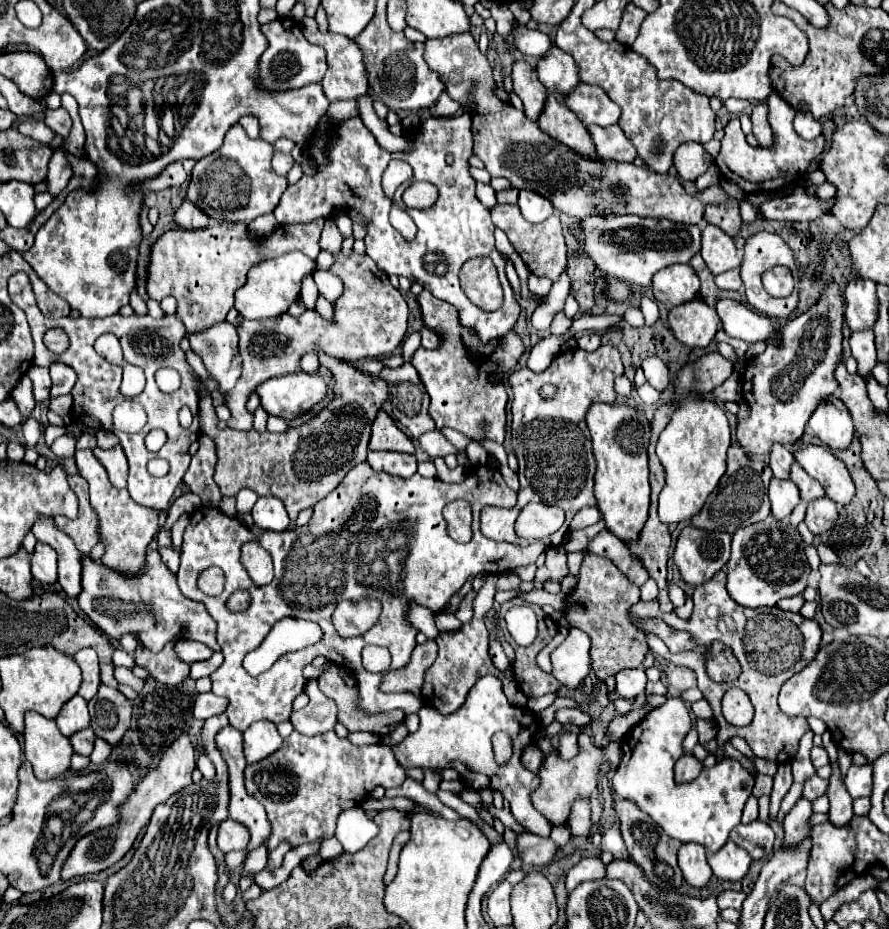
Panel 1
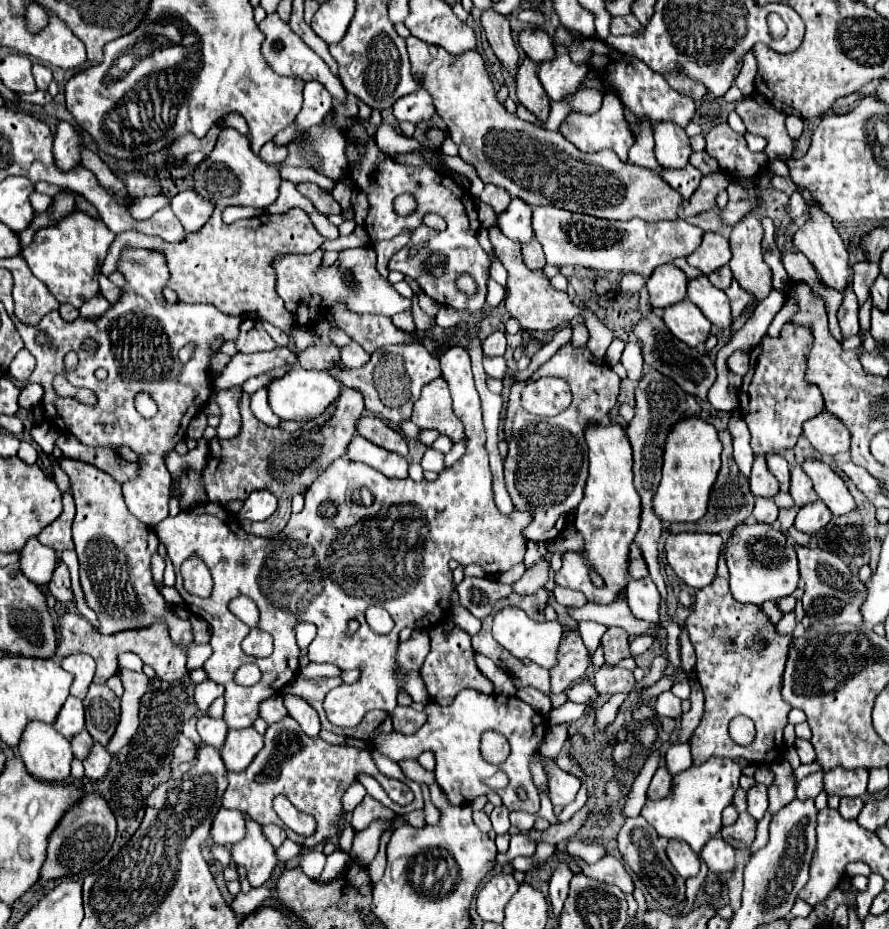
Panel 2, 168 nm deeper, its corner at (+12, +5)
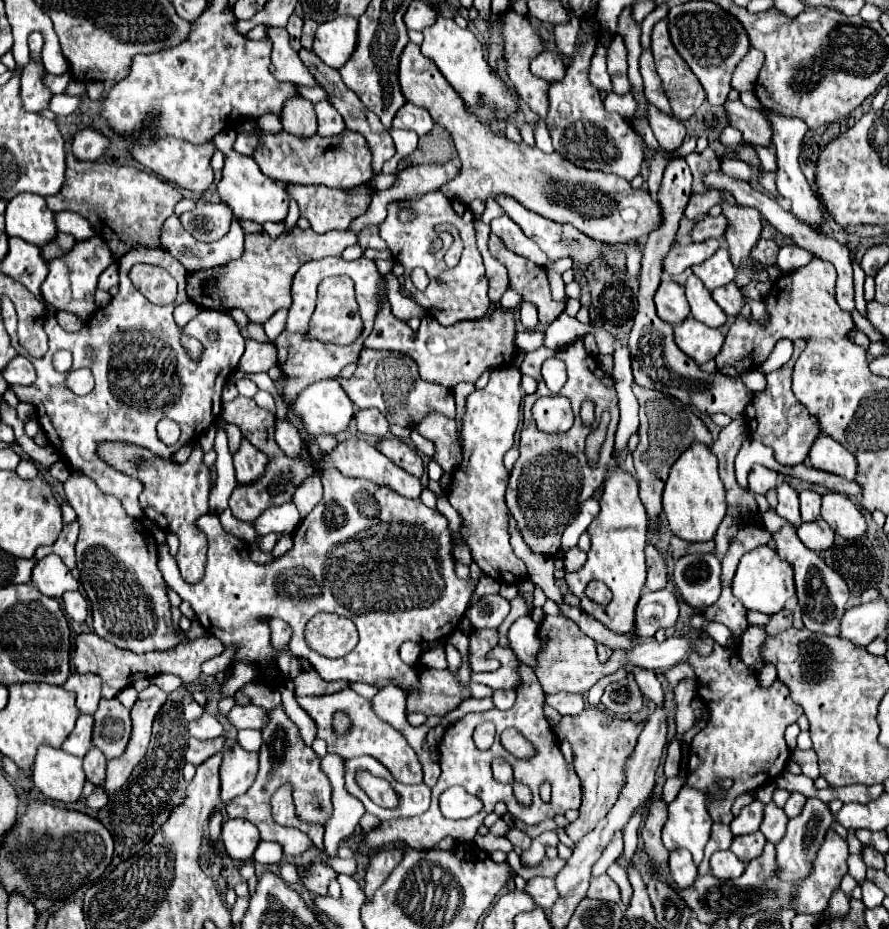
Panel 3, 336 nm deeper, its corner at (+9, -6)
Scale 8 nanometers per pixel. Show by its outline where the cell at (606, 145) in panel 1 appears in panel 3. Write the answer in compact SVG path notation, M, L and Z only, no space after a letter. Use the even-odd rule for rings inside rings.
M594 17L582 19L580 31L586 37L584 41L578 41L578 51L572 57L570 65L566 67L566 75L562 81L556 81L548 89L550 99L550 111L546 117L546 123L552 133L554 149L572 161L578 167L586 169L600 169L606 173L616 173L628 181L632 181L642 167L644 155L640 137L630 129L630 125L624 121L618 113L608 113L602 105L598 89L590 83L588 71L590 71L590 59L598 41L598 21Z

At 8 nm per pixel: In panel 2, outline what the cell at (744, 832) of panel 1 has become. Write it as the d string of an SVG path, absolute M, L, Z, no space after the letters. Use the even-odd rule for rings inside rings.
M743 812L739 814L737 822L731 824L731 826L725 826L721 830L721 838L731 844L735 850L749 850L749 846L753 844L755 840L755 818L751 818L751 814Z

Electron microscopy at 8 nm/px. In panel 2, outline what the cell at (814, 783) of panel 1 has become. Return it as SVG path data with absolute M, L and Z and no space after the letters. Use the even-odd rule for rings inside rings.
M785 758L771 764L775 772L775 782L769 788L769 814L777 814L779 808L787 806L795 798L795 780L791 776L791 766Z

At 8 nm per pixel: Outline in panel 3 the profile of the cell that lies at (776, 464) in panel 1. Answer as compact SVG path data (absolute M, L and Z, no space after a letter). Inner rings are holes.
M782 481L776 491L778 491L778 507L776 507L776 513L780 517L788 519L794 527L800 527L802 519L800 519L800 507L798 507L798 493L786 481Z

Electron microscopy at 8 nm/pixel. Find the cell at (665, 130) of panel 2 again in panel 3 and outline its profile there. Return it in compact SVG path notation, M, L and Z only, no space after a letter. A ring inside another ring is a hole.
M650 105L648 123L650 123L650 127L660 143L660 149L664 153L674 155L682 147L682 141L686 137L686 129L678 119L674 119L674 117L658 111L654 105Z

